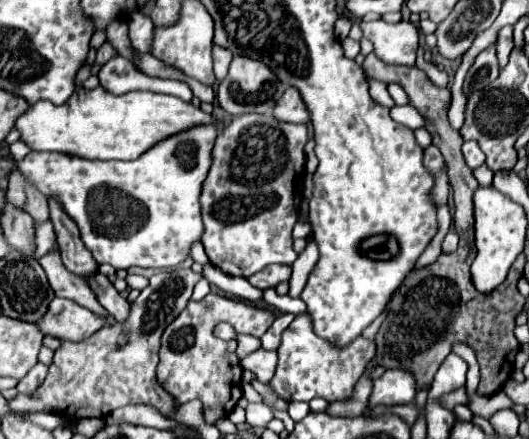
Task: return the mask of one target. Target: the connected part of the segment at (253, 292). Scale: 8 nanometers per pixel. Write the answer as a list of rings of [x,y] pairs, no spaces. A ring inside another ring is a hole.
[[[205,263],[203,265],[203,273],[201,275],[209,283],[213,283],[221,291],[225,291],[227,295],[241,297],[241,299],[251,301],[251,303],[259,303],[263,299],[263,291],[261,289],[255,289],[247,279],[243,279],[243,277],[231,277],[231,275],[223,273],[219,267],[215,267],[211,263]]]

